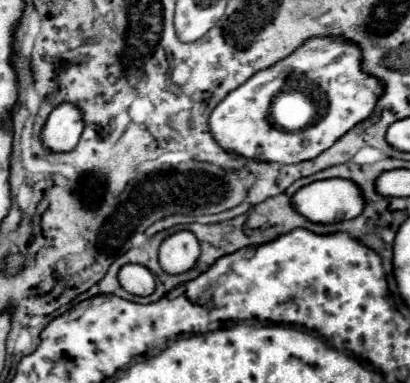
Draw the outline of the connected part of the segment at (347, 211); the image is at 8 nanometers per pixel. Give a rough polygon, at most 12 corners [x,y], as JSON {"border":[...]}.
{"border":[[328,178],[300,188],[292,206],[312,222],[360,216],[356,182]]}

